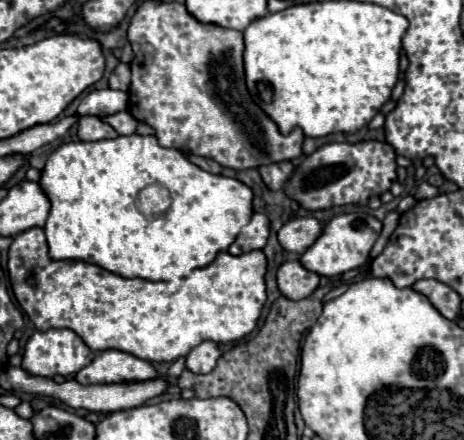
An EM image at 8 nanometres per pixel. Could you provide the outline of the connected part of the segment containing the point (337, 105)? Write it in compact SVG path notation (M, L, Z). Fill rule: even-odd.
M322 1L268 13L244 29L244 73L248 93L278 125L282 135L288 135L294 127L300 127L306 137L356 133L366 127L390 99L398 81L400 41L406 31L406 17L374 3Z

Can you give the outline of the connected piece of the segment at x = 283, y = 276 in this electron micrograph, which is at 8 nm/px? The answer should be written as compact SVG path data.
M286 261L280 265L276 273L278 289L284 297L292 301L300 301L312 295L320 283L320 277L308 269L304 269L298 261Z

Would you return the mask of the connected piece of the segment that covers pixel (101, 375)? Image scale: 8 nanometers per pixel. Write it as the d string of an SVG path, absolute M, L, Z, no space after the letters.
M118 349L100 351L90 365L76 373L76 381L82 385L92 383L120 383L120 381L146 381L154 379L158 373L148 363L130 353Z

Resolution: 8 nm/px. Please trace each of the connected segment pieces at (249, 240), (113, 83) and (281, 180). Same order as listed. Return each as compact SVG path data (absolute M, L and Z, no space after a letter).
M254 213L250 223L240 231L236 241L230 245L228 253L230 255L242 255L242 253L248 253L254 249L262 249L268 241L268 233L270 233L268 217L264 213Z
M120 63L112 75L110 75L110 89L128 91L130 89L130 67L126 63Z
M280 161L280 163L272 163L272 165L262 165L258 171L260 171L264 183L268 185L268 189L278 191L278 189L284 189L284 185L288 183L288 179L294 173L294 167L290 161Z

